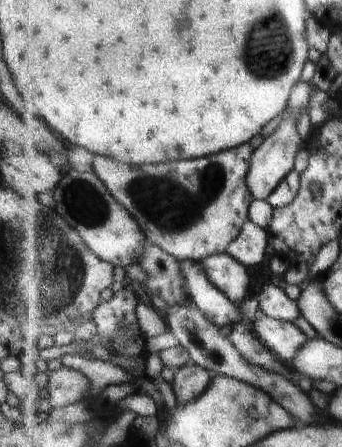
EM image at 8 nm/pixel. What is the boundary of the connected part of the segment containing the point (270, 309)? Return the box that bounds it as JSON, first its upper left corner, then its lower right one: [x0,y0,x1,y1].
[258,284,303,322]

